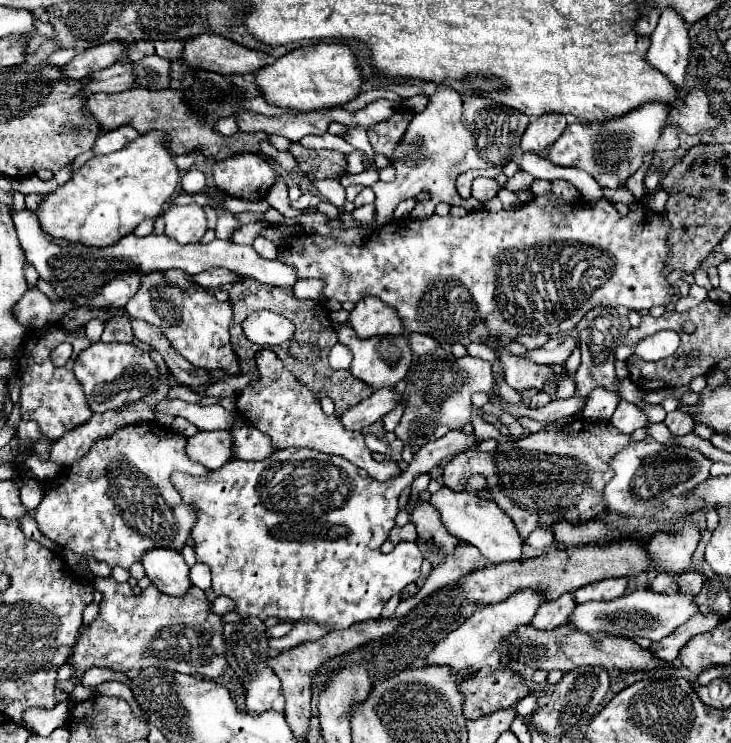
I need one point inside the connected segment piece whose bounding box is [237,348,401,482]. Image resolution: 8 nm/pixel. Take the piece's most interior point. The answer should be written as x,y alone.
279,405

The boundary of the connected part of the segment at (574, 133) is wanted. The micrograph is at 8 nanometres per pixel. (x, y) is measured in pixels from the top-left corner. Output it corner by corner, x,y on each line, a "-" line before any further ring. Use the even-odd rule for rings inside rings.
651,102
605,124
571,122
561,138
549,148
547,158
557,166
575,166
589,172
599,182
599,186
621,188
623,182
643,164
643,156
651,154
655,148
655,142
667,124
667,116
667,104

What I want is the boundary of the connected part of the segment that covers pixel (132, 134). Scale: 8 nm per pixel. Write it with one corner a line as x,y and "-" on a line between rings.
121,126
121,128
109,130
109,132
101,134
101,136
95,140
93,152
95,152
95,154
107,154
107,152
121,150
125,144
129,144
129,142
135,140
137,136
139,136
139,132
137,132
133,126

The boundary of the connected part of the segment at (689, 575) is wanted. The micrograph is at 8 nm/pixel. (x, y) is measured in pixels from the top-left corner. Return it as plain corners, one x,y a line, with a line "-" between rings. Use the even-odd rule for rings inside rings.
689,570
689,572
679,574
677,580
679,580
679,592
683,592
683,594
691,594
691,596
697,596
697,594
701,592
701,586
703,586
705,576
699,574
699,572

